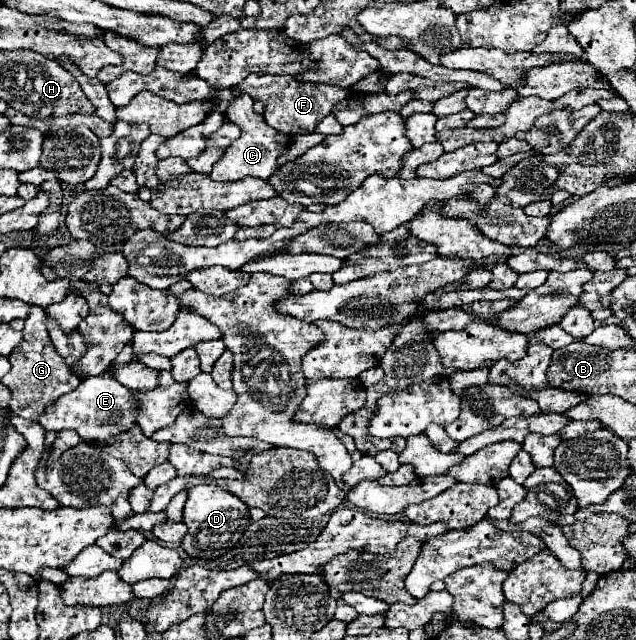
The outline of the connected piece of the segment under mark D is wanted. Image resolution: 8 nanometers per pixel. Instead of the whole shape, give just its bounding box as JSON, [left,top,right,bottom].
[182,484,250,558]

